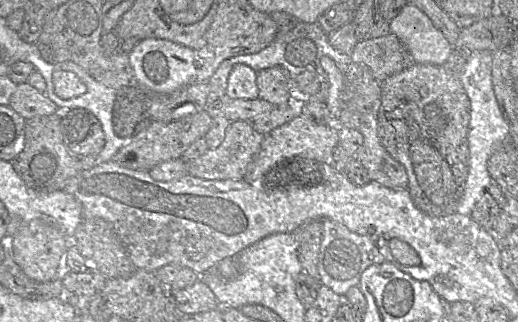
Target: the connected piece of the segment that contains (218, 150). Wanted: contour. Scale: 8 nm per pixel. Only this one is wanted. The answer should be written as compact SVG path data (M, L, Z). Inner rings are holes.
M232 121L220 145L214 149L208 148L203 155L186 161L186 174L205 180L244 179L248 167L261 147L263 137L263 134L253 128L250 121Z

